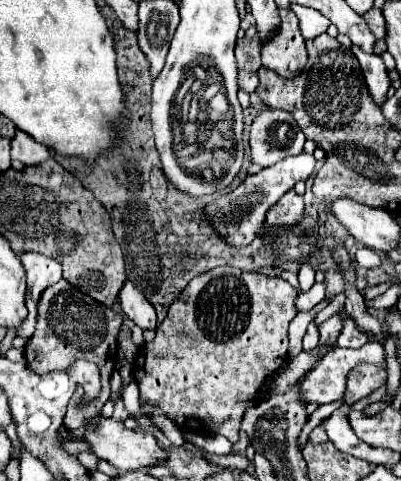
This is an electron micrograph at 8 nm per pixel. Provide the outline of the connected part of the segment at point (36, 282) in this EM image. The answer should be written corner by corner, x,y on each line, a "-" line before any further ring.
22,252
20,258
26,268
26,280
28,280
28,288
26,288
28,316
22,320
22,326
18,326
18,336
30,338
36,324
38,298
46,286
56,284
62,278
62,264
40,252

